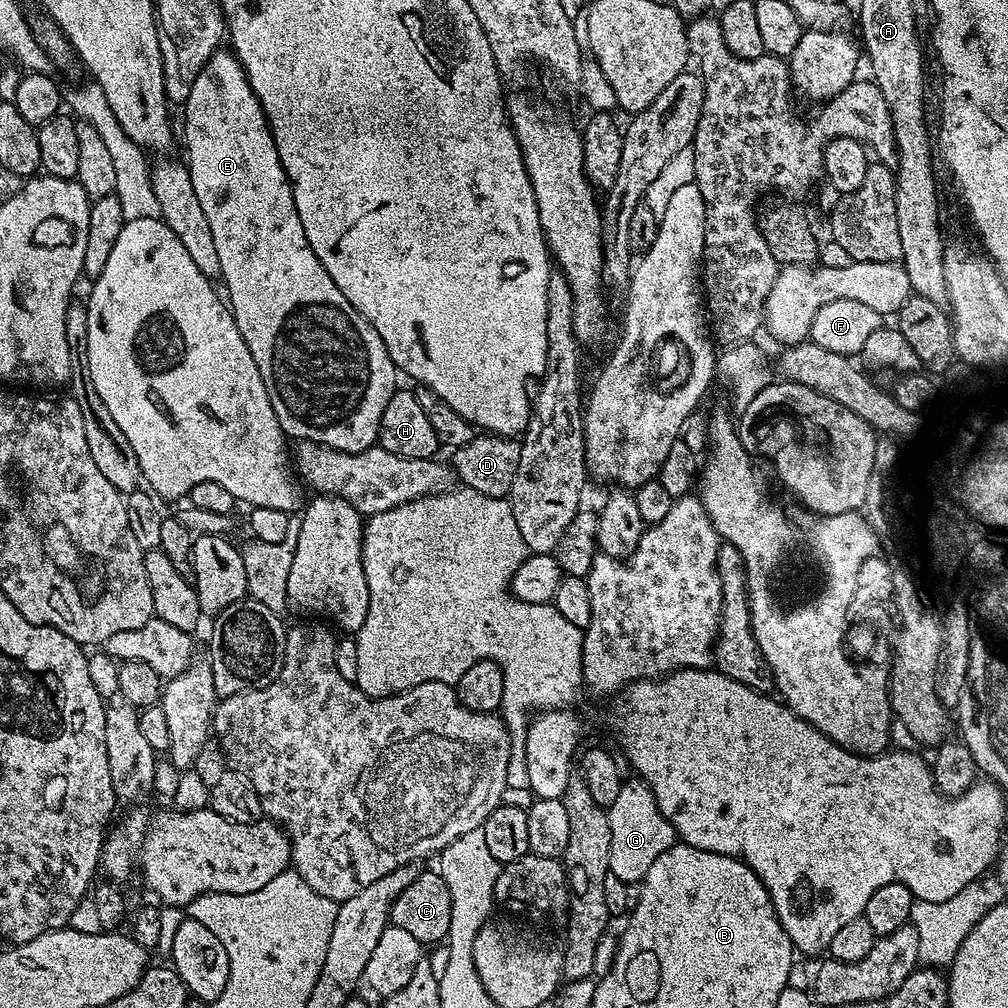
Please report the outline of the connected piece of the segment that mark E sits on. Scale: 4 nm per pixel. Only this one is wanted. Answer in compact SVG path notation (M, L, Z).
M217 50L202 66L198 78L194 78L194 86L190 86L190 94L182 105L184 111L184 152L190 182L194 182L194 194L198 194L198 203L206 214L206 222L210 222L210 234L214 234L214 246L218 250L220 263L219 279L224 280L223 291L227 303L232 310L232 317L250 350L254 354L254 362L258 366L258 374L262 374L262 382L266 382L266 394L270 394L270 406L274 406L274 414L278 414L278 426L282 426L285 437L299 442L309 440L314 444L325 444L339 452L361 452L377 443L382 422L382 410L386 410L386 402L398 390L396 363L390 358L382 338L378 338L378 330L346 302L342 290L334 286L334 278L326 274L322 262L310 250L310 242L306 242L306 230L302 230L302 218L298 218L298 210L294 210L294 194L290 182L286 178L286 170L278 158L278 150L274 146L274 138L268 129L268 120L260 108L248 80L244 76L244 67L237 62L235 55L228 50Z

